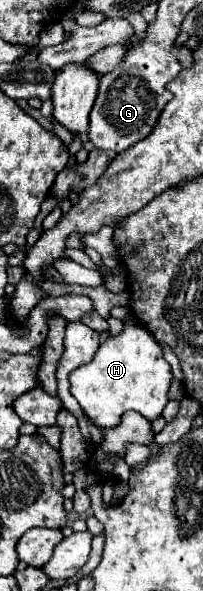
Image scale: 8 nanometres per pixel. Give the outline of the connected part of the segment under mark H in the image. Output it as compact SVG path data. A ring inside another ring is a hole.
M126 324L122 334L100 344L96 358L88 366L70 374L70 392L82 406L84 414L98 428L116 428L120 418L128 410L140 412L146 420L156 420L162 416L168 404L172 372L170 364L162 358L162 348L144 328L136 324Z

